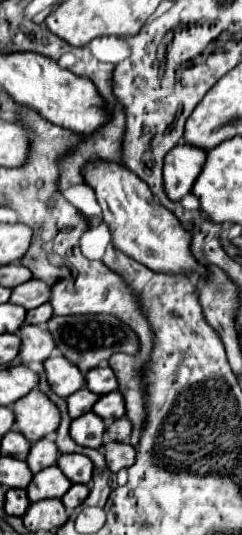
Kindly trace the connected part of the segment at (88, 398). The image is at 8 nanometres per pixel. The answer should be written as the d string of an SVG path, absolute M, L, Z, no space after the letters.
M81 388L81 390L73 392L73 396L65 398L67 400L67 412L69 412L69 416L77 418L77 416L89 412L93 408L93 404L97 402L97 398L99 396L93 394L91 390L87 390L87 388Z

